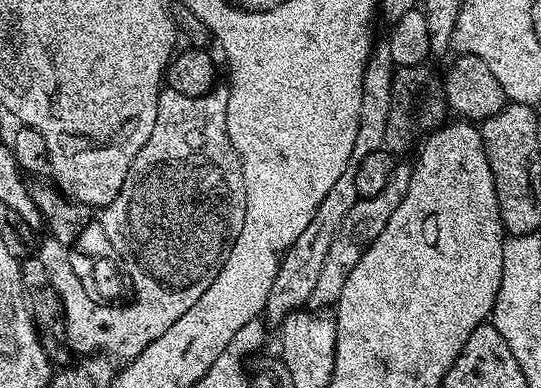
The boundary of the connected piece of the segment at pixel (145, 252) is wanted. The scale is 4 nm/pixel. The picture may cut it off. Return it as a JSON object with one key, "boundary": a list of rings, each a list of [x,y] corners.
{"boundary":[[[225,87],[214,88],[213,92],[206,93],[204,97],[188,97],[187,95],[179,95],[179,91],[174,89],[162,88],[157,95],[157,114],[155,115],[155,127],[151,131],[151,139],[147,139],[147,143],[143,143],[139,155],[135,155],[135,159],[127,171],[127,179],[123,179],[123,187],[119,191],[119,195],[115,195],[113,202],[100,210],[101,229],[105,232],[110,247],[114,249],[112,252],[115,254],[128,284],[129,281],[133,284],[134,301],[130,305],[102,303],[92,296],[90,296],[91,298],[81,297],[81,289],[77,286],[77,277],[73,274],[72,267],[69,265],[55,265],[55,263],[49,265],[49,280],[57,286],[61,294],[61,300],[65,303],[65,316],[63,318],[65,340],[68,348],[73,348],[77,355],[108,355],[113,359],[122,357],[120,360],[125,363],[132,361],[151,342],[159,339],[159,335],[163,335],[163,331],[167,331],[167,327],[171,327],[171,323],[175,323],[175,319],[179,319],[179,315],[183,315],[183,311],[191,311],[191,307],[195,307],[195,303],[199,303],[199,295],[203,295],[203,291],[207,291],[207,287],[211,287],[211,283],[215,283],[215,275],[219,275],[219,271],[223,267],[235,239],[239,239],[239,231],[242,230],[245,223],[246,199],[241,160],[227,135],[227,123],[225,122],[228,98],[229,91]]]}

